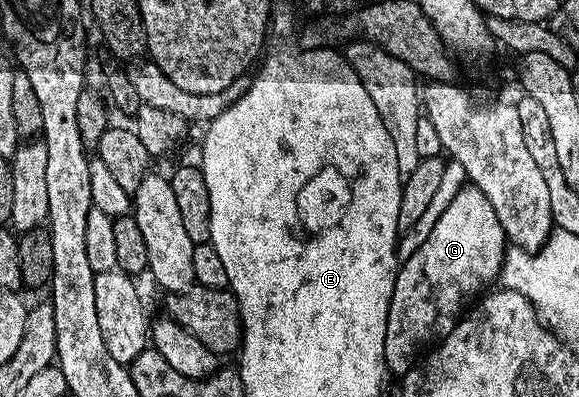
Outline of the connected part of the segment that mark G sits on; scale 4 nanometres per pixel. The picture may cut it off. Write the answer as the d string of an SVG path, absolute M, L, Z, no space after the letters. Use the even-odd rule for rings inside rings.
M473 184L463 185L462 189L456 192L448 208L440 212L440 220L436 220L436 224L429 227L425 234L426 239L407 258L405 255L404 261L399 265L392 300L388 308L384 356L387 371L391 375L394 373L395 376L407 374L427 347L449 336L452 328L458 323L458 319L463 317L467 307L487 289L485 286L493 278L495 281L501 275L502 262L506 258L508 249L506 233L500 220L496 220L496 212L492 204L488 204L488 196L484 196L484 192L480 192Z

